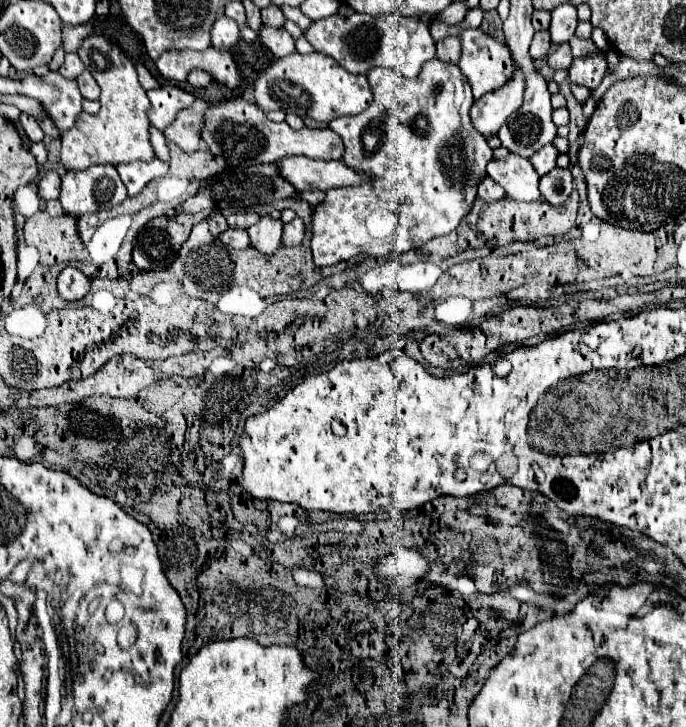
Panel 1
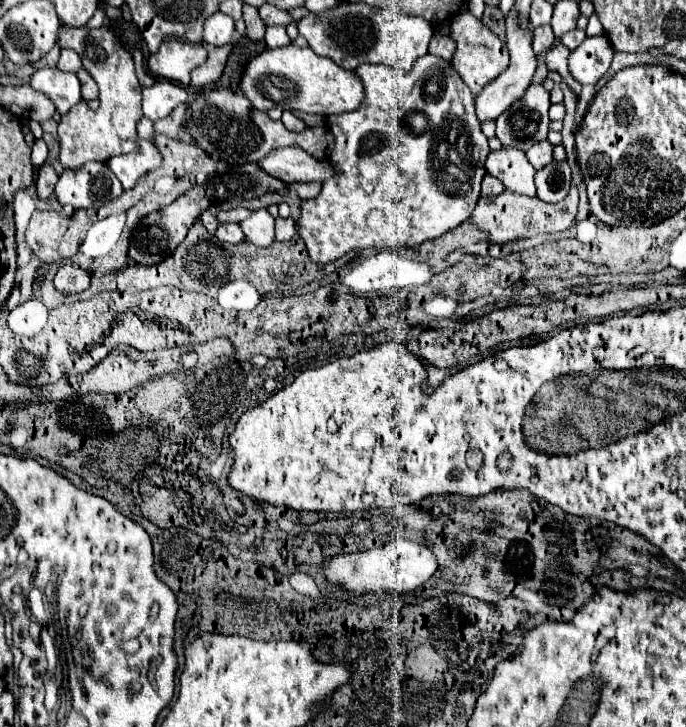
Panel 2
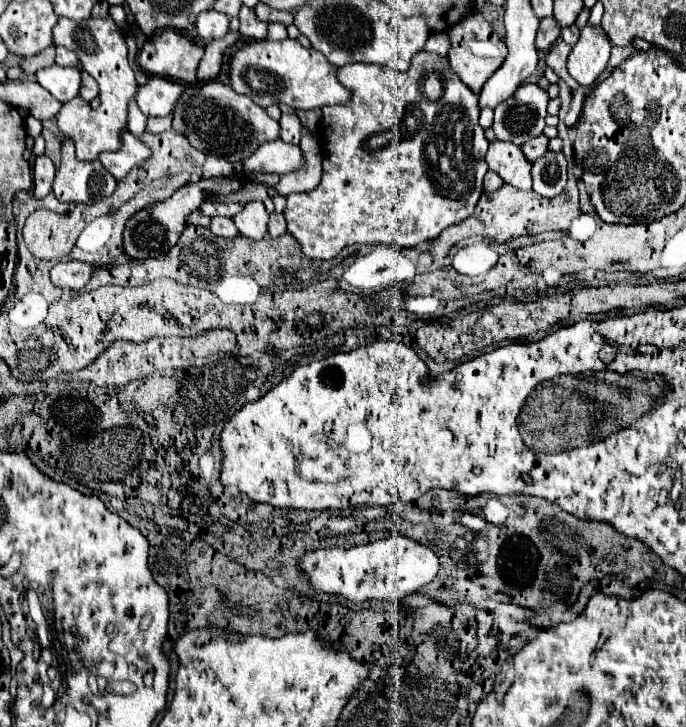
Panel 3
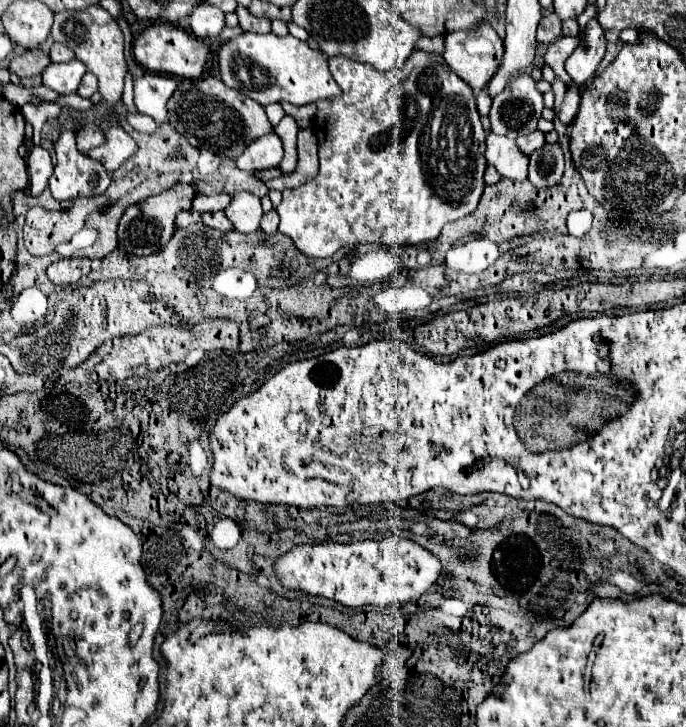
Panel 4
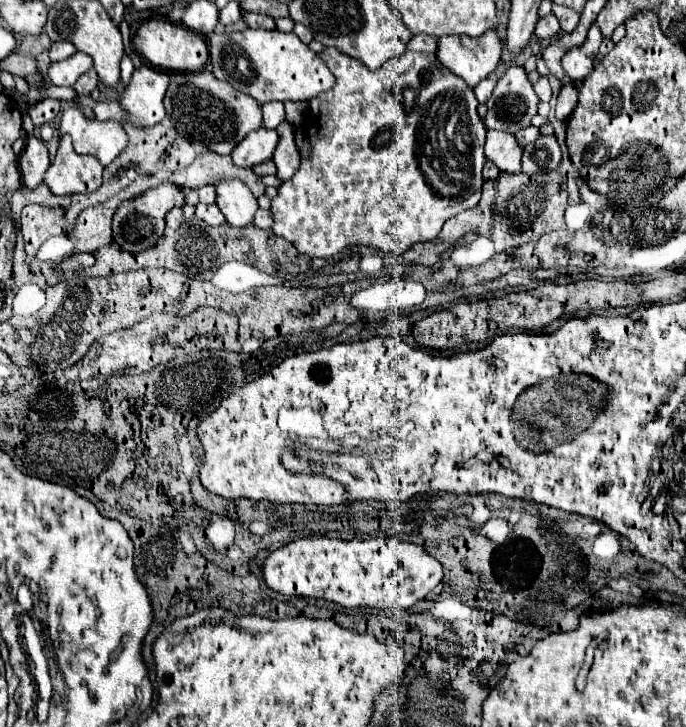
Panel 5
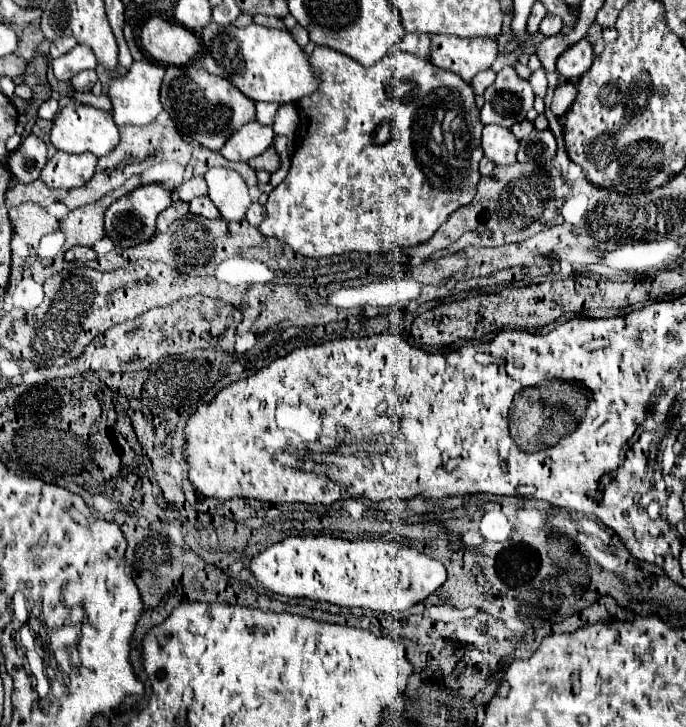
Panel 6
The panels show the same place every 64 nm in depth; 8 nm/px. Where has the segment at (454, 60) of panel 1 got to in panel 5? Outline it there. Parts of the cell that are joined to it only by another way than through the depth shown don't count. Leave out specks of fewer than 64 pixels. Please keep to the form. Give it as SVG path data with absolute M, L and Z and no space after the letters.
M416 34L410 44L408 50L418 50L418 52L426 52L426 54L436 54L436 36L428 36L428 34Z

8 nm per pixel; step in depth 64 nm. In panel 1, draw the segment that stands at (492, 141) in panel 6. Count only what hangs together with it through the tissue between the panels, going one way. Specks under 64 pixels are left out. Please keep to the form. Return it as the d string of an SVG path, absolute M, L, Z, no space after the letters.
M510 154L506 160L492 160L488 164L488 176L498 182L506 194L514 200L522 202L536 202L540 200L536 170L532 168L530 160Z

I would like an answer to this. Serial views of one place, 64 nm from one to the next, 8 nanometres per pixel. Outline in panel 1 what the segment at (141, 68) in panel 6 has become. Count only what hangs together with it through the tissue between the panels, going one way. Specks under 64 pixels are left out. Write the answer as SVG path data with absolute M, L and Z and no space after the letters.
M162 86L158 90L150 90L148 98L152 104L150 122L160 132L164 132L170 124L174 124L178 112L182 112L184 108L190 108L196 100L192 94L188 94L176 86Z

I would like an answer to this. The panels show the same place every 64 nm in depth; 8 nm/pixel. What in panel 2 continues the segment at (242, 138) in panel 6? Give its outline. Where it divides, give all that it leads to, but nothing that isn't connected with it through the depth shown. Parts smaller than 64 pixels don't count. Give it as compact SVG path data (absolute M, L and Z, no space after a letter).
M280 148L268 154L258 164L270 176L286 184L292 184L292 182L324 184L324 180L332 180L338 176L334 166L328 160L316 160L300 148Z

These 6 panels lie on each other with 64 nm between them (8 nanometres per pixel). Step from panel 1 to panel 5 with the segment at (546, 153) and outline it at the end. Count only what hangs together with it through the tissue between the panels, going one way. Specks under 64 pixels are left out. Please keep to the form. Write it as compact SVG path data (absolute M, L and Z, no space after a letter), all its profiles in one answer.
M530 126L530 128L526 128L526 130L518 130L516 132L516 140L518 140L518 144L524 148L524 146L528 146L528 144L534 144L536 140L540 138L540 130L538 128L534 128L534 126Z

